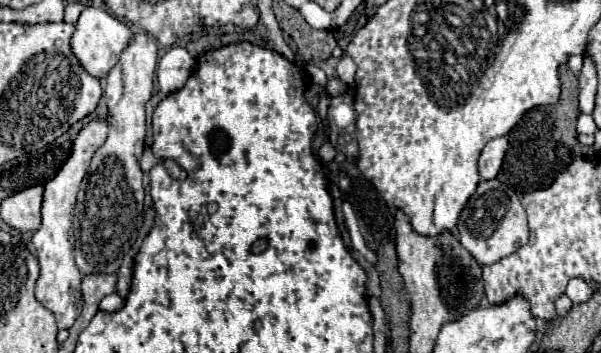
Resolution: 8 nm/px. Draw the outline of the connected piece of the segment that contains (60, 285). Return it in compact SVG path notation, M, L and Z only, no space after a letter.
M90 121L74 139L70 159L62 165L58 175L44 185L42 203L42 225L34 233L32 243L36 247L36 257L40 263L40 277L36 281L36 299L56 315L58 329L70 329L82 311L82 275L74 263L74 233L72 233L72 213L76 203L76 193L82 177L90 165L94 151L106 141L108 129L104 121Z

